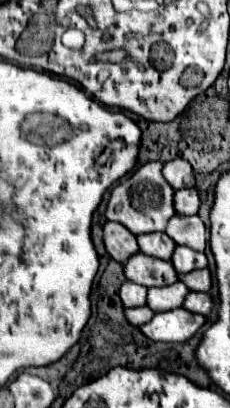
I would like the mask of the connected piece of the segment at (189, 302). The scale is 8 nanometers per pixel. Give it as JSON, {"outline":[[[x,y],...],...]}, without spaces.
{"outline":[[[190,293],[184,301],[184,309],[200,315],[210,315],[214,309],[214,299],[210,293]]]}

